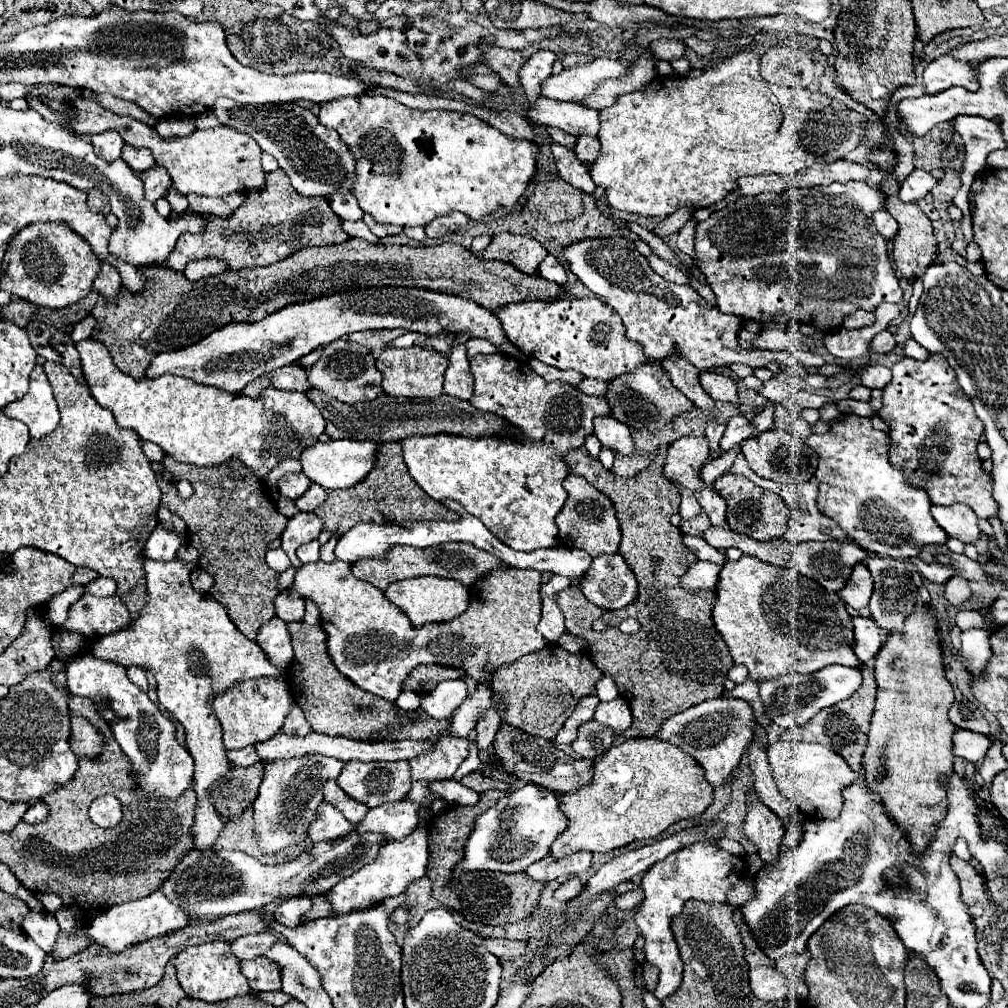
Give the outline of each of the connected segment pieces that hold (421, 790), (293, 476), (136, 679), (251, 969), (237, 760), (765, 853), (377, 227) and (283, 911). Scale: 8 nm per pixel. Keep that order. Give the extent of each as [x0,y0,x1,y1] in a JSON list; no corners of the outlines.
[[409,739,465,805],[277,473,311,499],[127,667,149,691],[241,957,281,993],[225,747,259,767],[743,787,785,863],[363,215,403,237],[275,897,311,927]]

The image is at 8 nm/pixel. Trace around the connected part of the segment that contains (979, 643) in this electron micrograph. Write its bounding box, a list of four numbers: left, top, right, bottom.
[959,609,997,675]

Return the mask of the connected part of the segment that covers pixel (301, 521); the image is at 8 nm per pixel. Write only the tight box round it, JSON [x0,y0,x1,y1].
[281,513,321,565]

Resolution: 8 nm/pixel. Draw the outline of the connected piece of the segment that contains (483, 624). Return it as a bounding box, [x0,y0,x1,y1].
[293,559,545,701]

